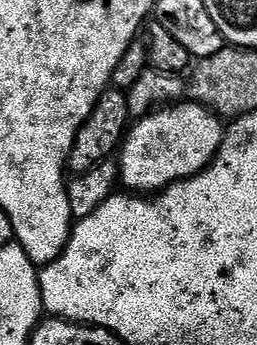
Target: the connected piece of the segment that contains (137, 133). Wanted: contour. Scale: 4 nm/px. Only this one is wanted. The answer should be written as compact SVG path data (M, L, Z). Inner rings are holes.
M174 102L135 119L116 156L121 187L134 194L157 194L169 184L203 172L220 150L223 135L223 121L193 102Z

